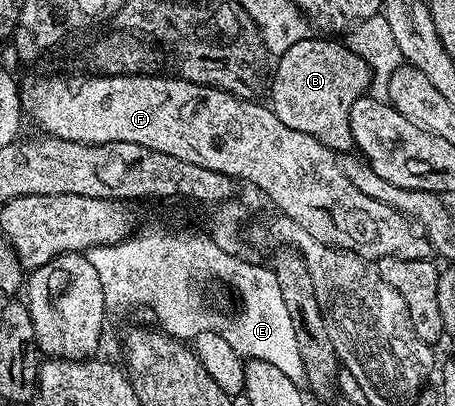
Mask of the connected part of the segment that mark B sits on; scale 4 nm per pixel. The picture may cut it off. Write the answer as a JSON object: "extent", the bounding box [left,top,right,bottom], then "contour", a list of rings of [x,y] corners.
{"extent":[268,35,370,155],"contour":[[[307,35],[307,37],[300,43],[292,43],[292,47],[288,47],[288,51],[284,51],[282,57],[277,58],[276,64],[273,66],[272,77],[274,73],[274,82],[269,82],[268,93],[270,89],[269,104],[272,106],[276,119],[280,119],[280,123],[284,123],[284,127],[292,127],[292,131],[304,131],[304,135],[312,135],[312,139],[320,139],[320,143],[324,143],[324,147],[334,150],[339,155],[346,155],[354,149],[354,140],[352,139],[352,123],[350,116],[352,115],[352,103],[356,103],[356,99],[367,96],[370,87],[370,65],[364,63],[364,59],[360,59],[360,55],[356,55],[356,51],[350,49],[349,44],[338,41],[325,41],[322,37],[314,37],[314,35]]]}

